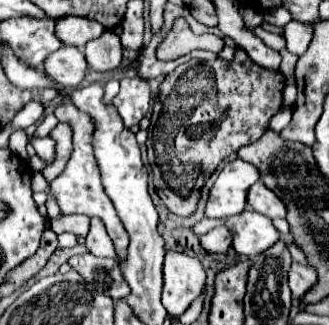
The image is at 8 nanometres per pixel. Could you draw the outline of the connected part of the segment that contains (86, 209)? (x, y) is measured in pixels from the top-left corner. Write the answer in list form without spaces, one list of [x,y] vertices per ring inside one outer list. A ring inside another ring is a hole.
[[[63,101],[55,109],[55,117],[59,121],[63,121],[63,123],[69,123],[71,129],[73,129],[73,153],[71,153],[71,161],[67,163],[65,171],[59,175],[59,179],[55,179],[51,183],[51,195],[55,197],[59,209],[65,215],[81,213],[81,215],[87,215],[87,217],[99,217],[105,223],[109,237],[113,239],[113,245],[115,245],[115,251],[117,251],[117,257],[119,257],[119,265],[121,265],[127,259],[125,255],[127,255],[129,235],[127,235],[127,231],[125,231],[125,227],[123,227],[111,199],[103,191],[103,185],[101,185],[101,179],[99,179],[99,167],[97,167],[93,147],[91,147],[91,135],[93,135],[93,129],[95,129],[93,123],[91,123],[91,117],[77,111],[77,107],[73,103],[69,103],[69,101]]]

